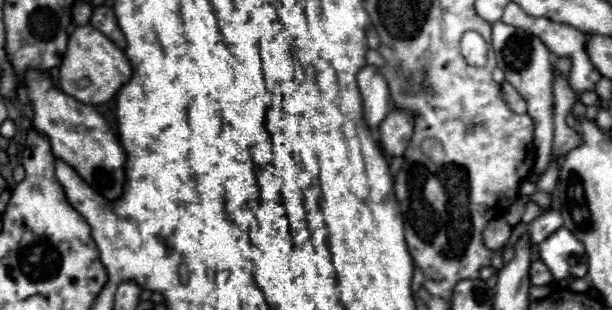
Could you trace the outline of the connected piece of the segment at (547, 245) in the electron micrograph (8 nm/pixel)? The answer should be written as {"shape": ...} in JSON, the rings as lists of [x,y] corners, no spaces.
{"shape":[[[568,228],[554,232],[538,248],[540,258],[550,268],[554,280],[584,278],[588,274],[584,244]]]}

